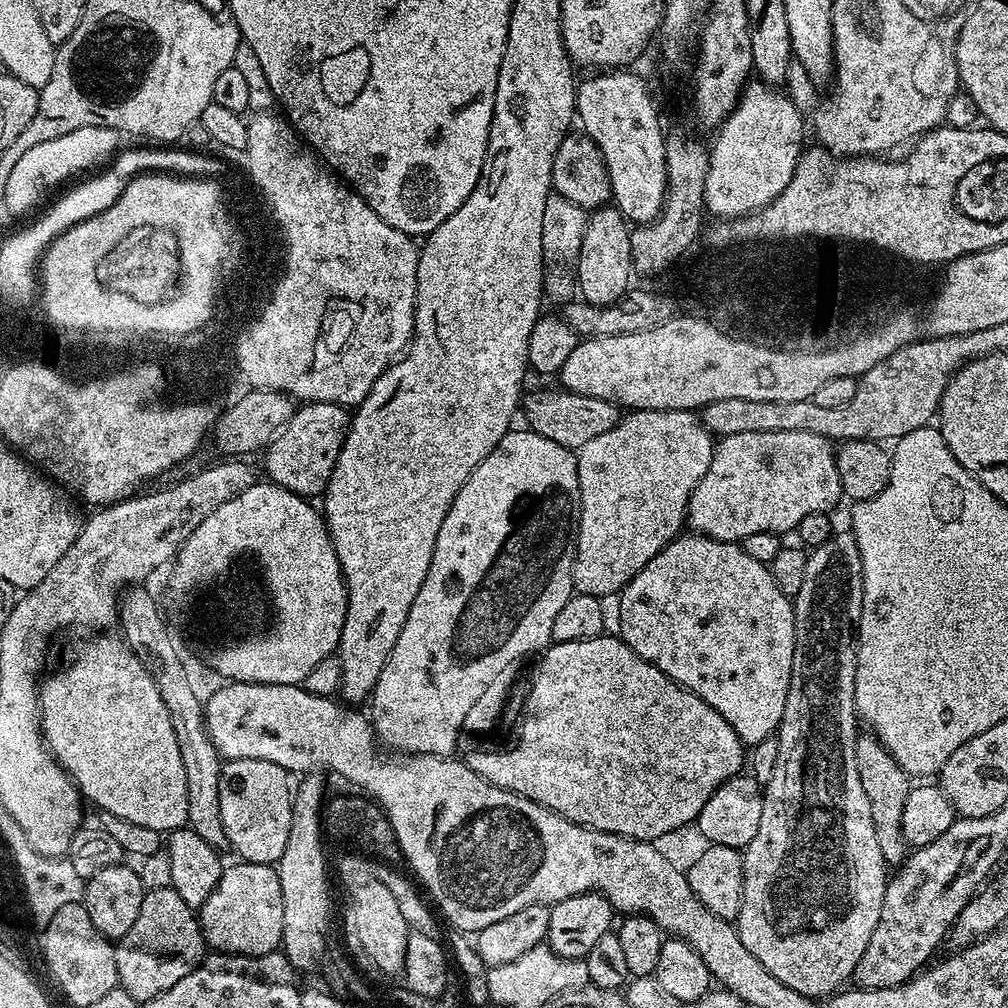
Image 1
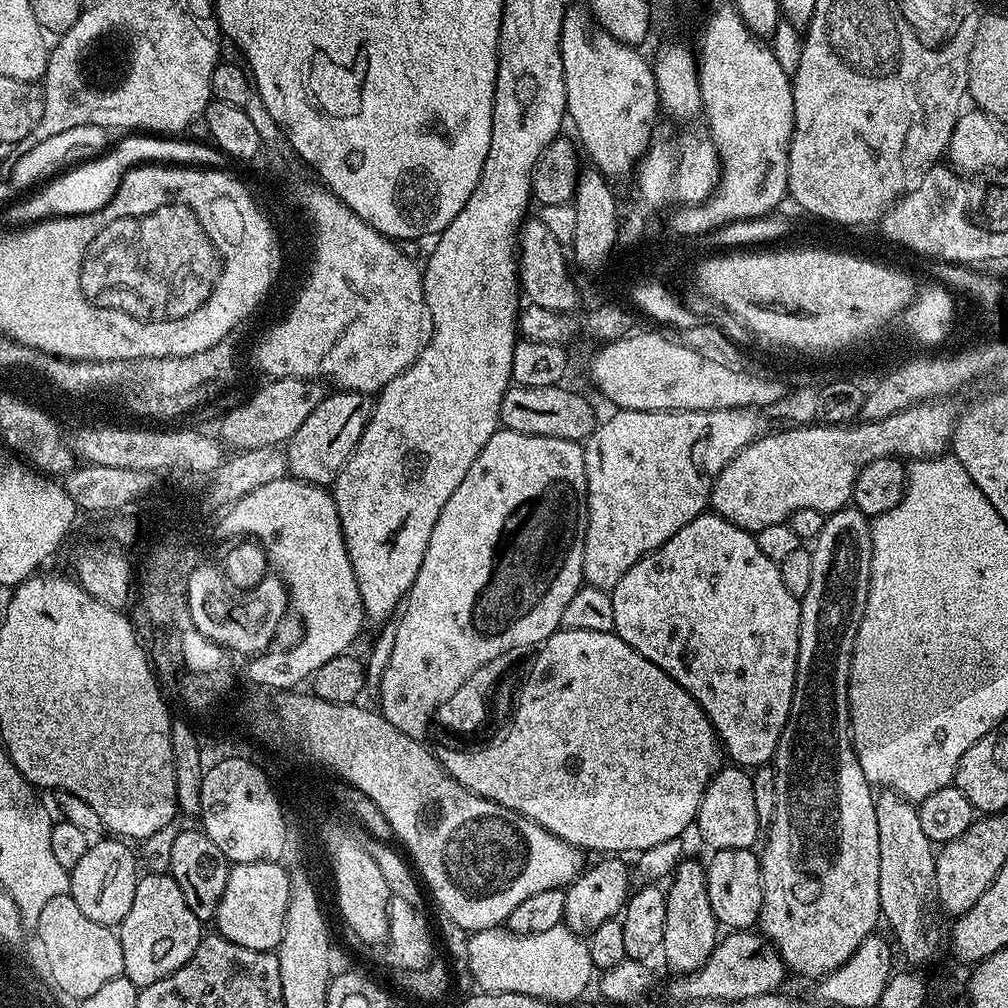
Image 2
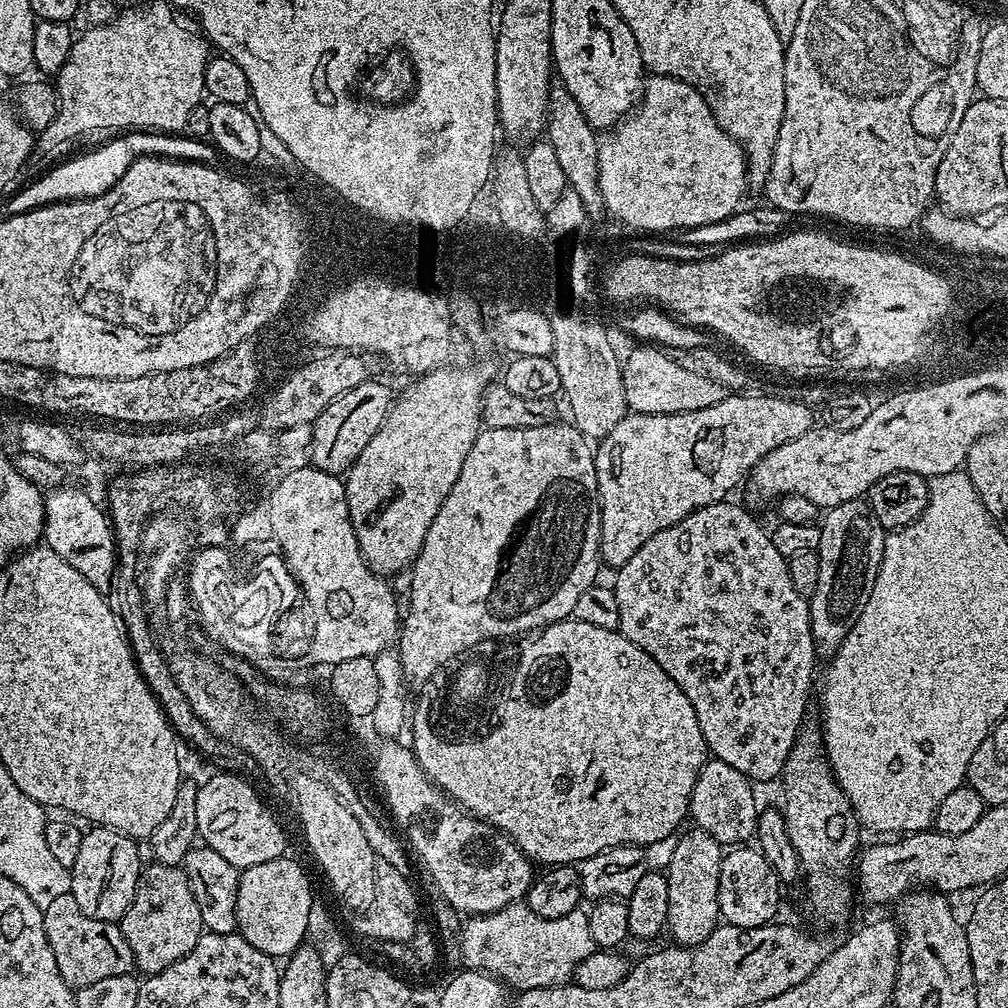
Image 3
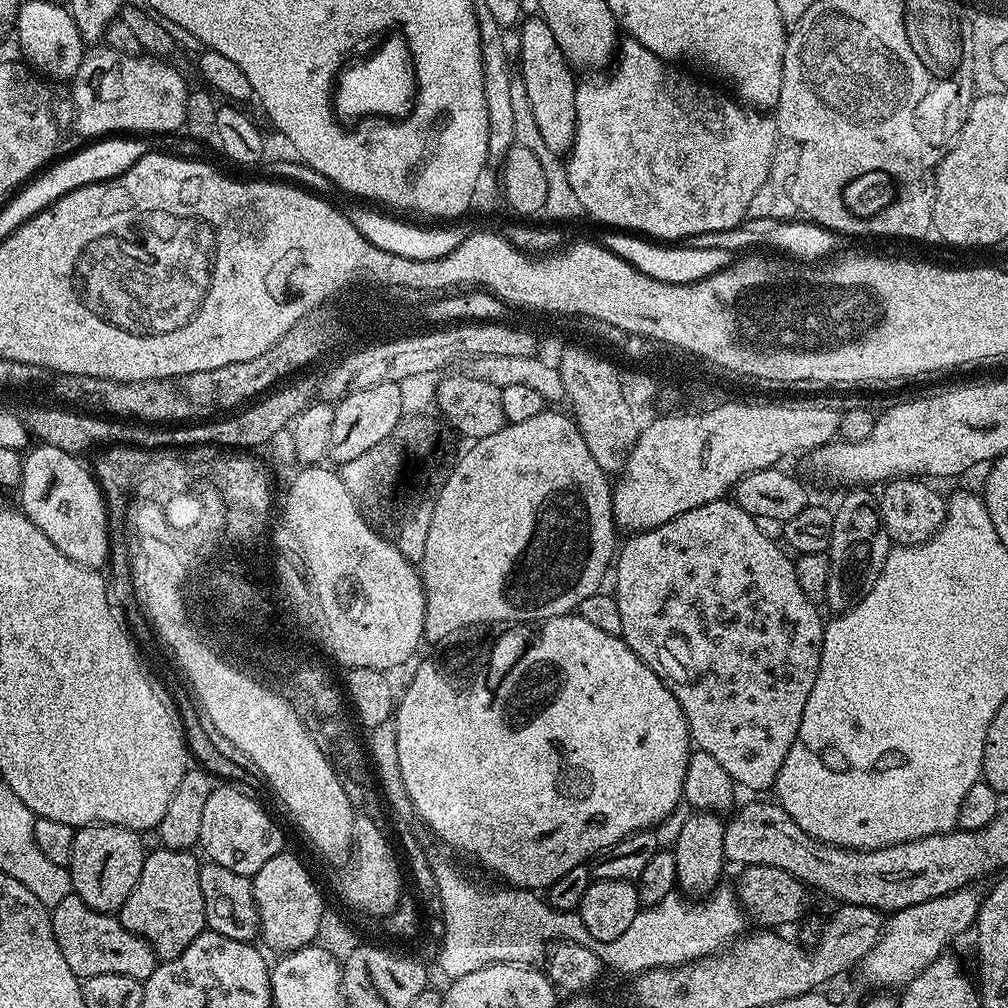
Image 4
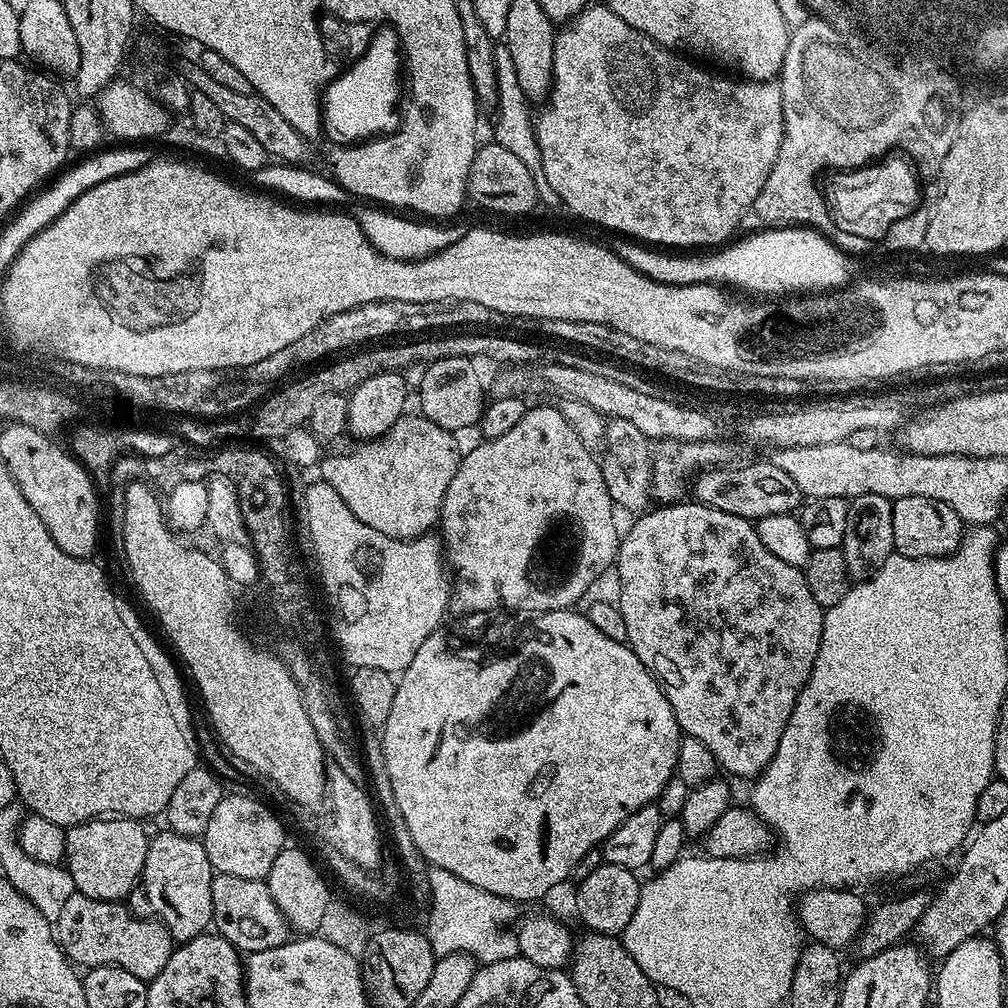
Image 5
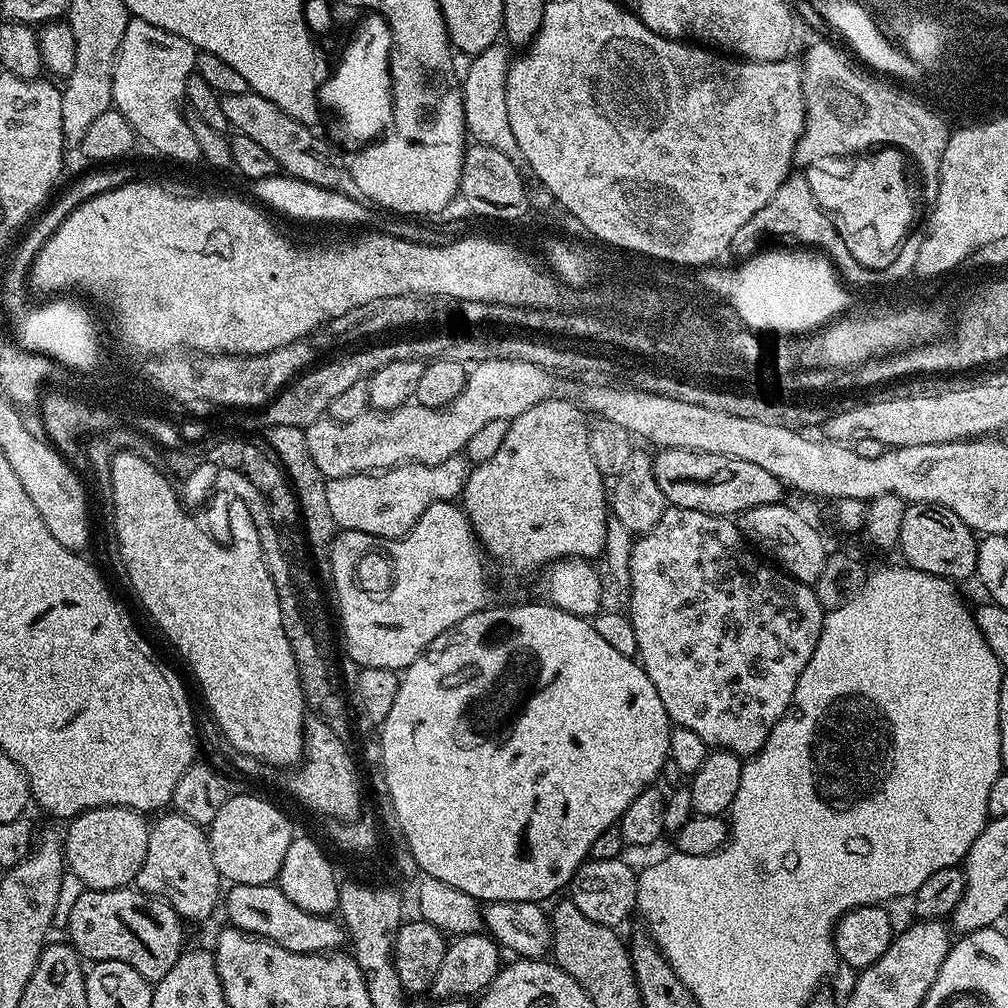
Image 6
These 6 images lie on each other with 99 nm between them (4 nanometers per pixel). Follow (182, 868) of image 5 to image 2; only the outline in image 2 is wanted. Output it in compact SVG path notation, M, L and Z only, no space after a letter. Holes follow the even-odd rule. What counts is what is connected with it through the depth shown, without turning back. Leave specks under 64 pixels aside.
M148 872L136 881L134 902L130 902L130 914L118 926L118 935L122 942L122 962L124 976L136 984L137 989L162 982L180 967L186 966L194 957L202 939L202 922L186 906L178 882L171 874Z

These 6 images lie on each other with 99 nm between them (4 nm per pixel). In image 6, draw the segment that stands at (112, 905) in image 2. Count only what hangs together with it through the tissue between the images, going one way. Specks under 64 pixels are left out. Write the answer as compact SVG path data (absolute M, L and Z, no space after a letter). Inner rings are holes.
M89 808L80 816L73 816L67 825L68 833L63 833L64 859L71 875L84 883L85 889L114 890L127 888L142 870L142 862L146 862L146 842L150 827L145 813L135 812L132 808Z

